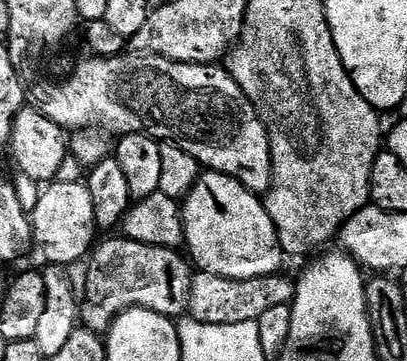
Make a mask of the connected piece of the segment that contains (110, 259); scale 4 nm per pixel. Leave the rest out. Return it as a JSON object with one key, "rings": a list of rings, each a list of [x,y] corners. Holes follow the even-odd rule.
{"rings":[[[125,238],[110,240],[107,244],[101,244],[99,243],[93,249],[92,255],[88,260],[90,269],[86,272],[84,312],[85,315],[86,312],[90,315],[91,322],[89,321],[89,323],[91,325],[102,323],[105,325],[111,319],[112,311],[110,312],[110,304],[118,312],[129,312],[135,306],[142,310],[153,309],[155,307],[153,298],[146,292],[134,292],[137,288],[155,288],[158,292],[170,292],[171,310],[169,309],[169,311],[173,315],[178,314],[179,316],[177,317],[180,318],[187,315],[188,285],[192,280],[192,268],[185,259],[182,261],[178,257],[179,253],[177,251],[169,248],[136,246],[133,240]],[[125,284],[126,288],[122,288]]]}

